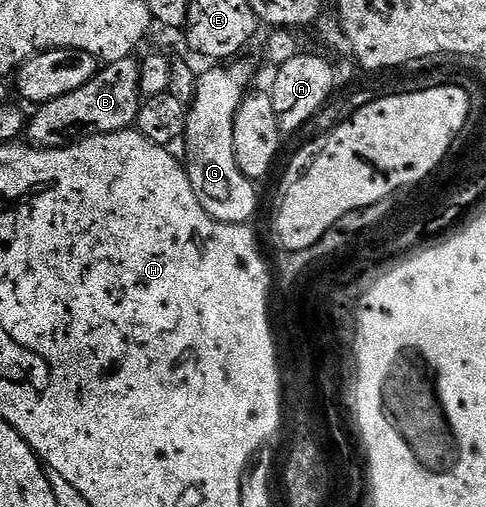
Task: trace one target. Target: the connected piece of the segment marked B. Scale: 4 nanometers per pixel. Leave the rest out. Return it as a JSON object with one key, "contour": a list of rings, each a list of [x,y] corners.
{"contour":[[[135,56],[126,59],[118,59],[117,61],[105,64],[99,73],[94,75],[94,79],[90,79],[90,83],[85,83],[82,87],[78,87],[78,91],[70,91],[70,95],[58,95],[58,99],[50,99],[45,105],[39,106],[35,110],[36,114],[31,114],[30,120],[26,125],[26,137],[31,144],[38,149],[66,149],[70,145],[75,145],[78,141],[85,141],[88,137],[94,135],[110,135],[111,133],[122,133],[131,130],[136,124],[136,117],[140,113],[142,98],[140,95],[140,61]]]}

